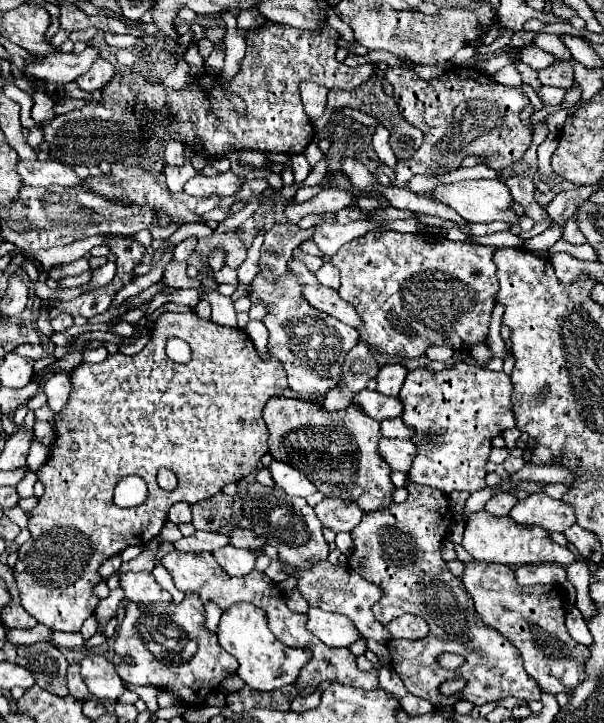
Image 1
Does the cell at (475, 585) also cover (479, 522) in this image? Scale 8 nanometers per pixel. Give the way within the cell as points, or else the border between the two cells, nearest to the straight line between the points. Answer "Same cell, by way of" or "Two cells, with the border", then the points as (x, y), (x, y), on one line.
Two cells, with the border (476, 560), (494, 562), (514, 567)

